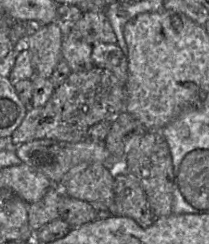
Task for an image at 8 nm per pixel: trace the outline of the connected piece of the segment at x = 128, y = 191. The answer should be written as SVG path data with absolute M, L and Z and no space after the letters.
M129 173L115 176L114 201L108 214L129 217L143 228L156 221L141 184Z

